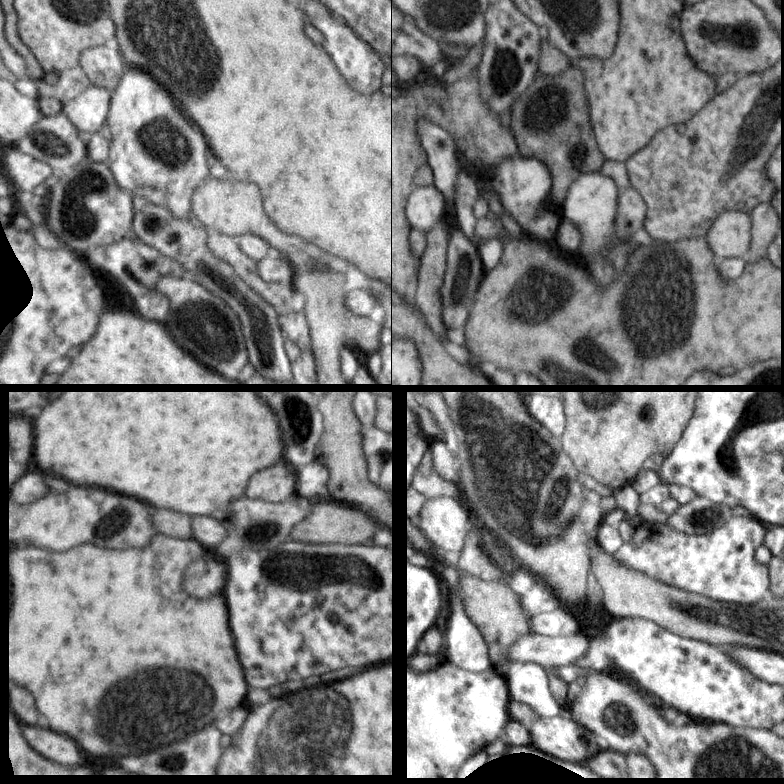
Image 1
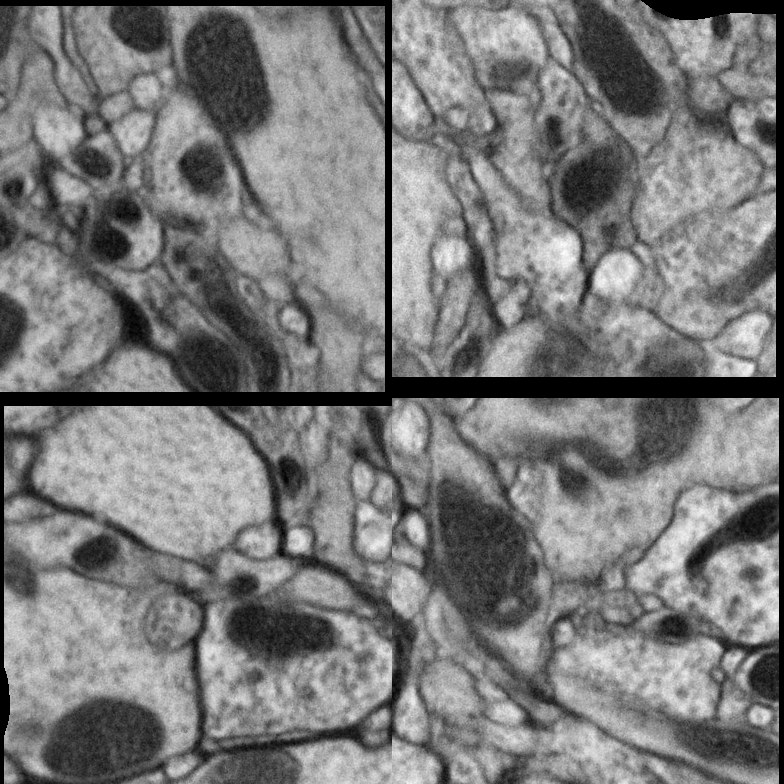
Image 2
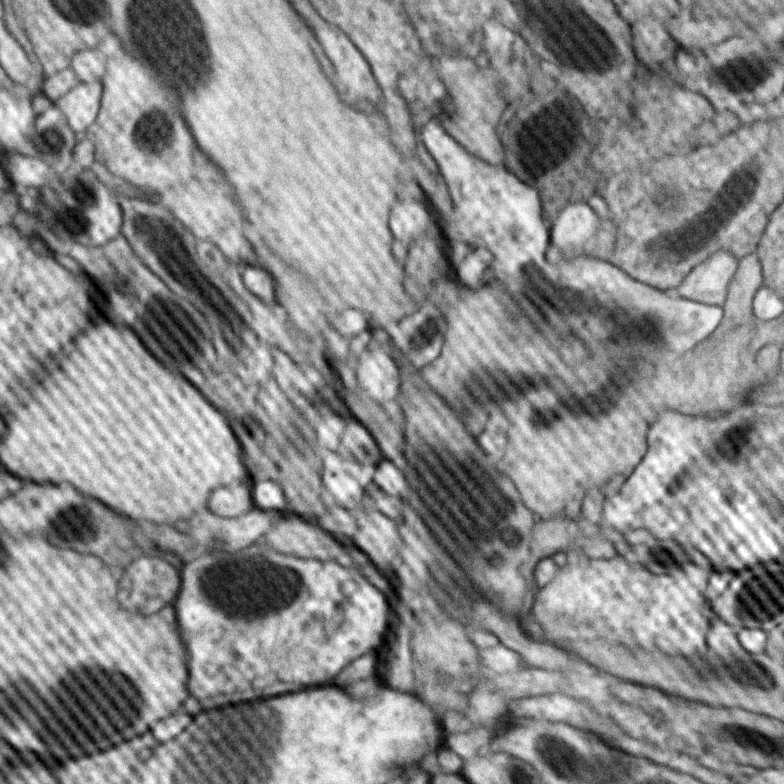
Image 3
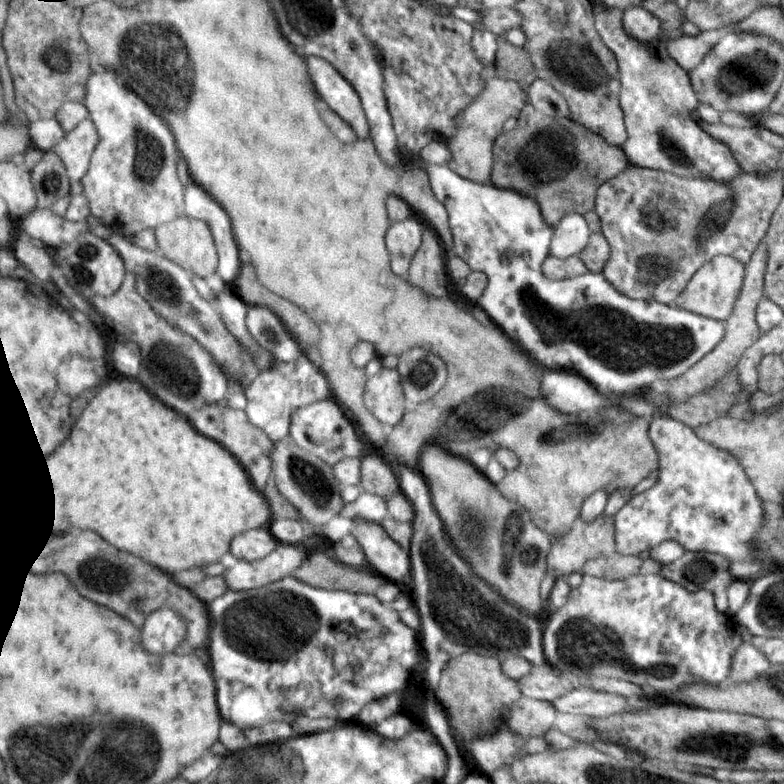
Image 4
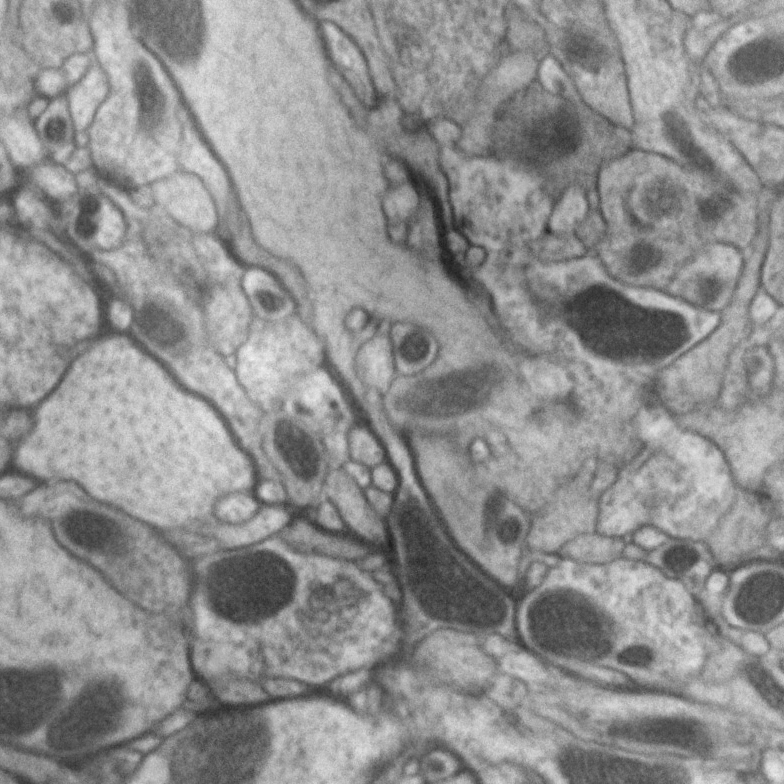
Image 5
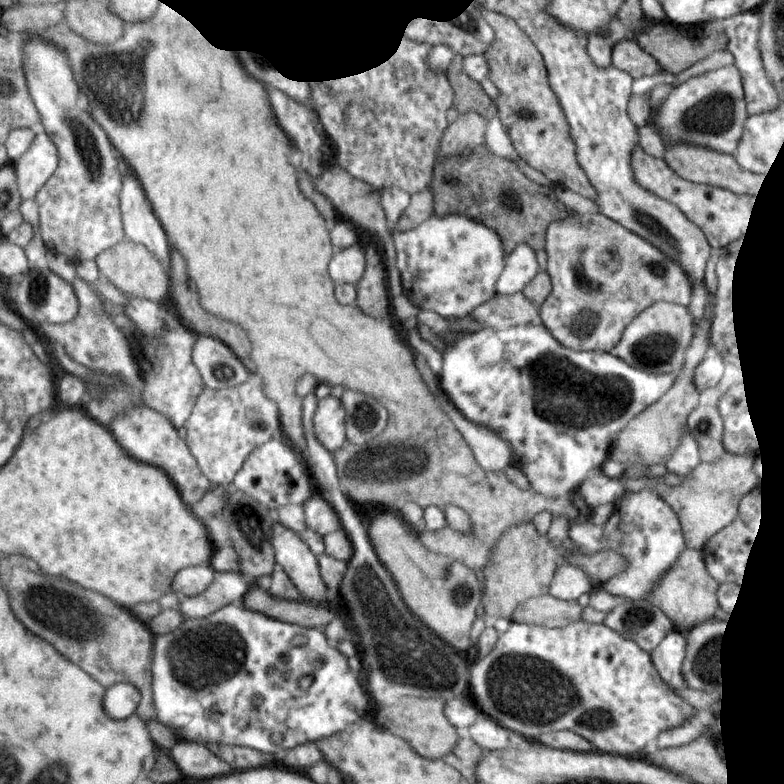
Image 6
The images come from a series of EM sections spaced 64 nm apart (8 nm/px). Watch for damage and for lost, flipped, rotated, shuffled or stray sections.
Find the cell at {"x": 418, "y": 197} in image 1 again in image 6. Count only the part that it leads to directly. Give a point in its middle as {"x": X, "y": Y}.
{"x": 349, "y": 264}

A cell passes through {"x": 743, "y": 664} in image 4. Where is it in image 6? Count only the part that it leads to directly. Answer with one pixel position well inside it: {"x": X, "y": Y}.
{"x": 672, "y": 738}

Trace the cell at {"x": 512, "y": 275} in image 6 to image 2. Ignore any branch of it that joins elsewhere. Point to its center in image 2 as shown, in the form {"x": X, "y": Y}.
{"x": 613, "y": 278}

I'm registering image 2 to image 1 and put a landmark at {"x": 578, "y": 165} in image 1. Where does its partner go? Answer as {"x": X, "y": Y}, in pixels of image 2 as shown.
{"x": 611, "y": 243}

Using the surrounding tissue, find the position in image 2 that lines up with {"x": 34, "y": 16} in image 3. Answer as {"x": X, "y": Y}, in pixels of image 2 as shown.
{"x": 93, "y": 37}

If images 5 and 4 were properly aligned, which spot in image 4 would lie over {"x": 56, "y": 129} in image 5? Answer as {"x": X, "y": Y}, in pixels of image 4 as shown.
{"x": 51, "y": 180}

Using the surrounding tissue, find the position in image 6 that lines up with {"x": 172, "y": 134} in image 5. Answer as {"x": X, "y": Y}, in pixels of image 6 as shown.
{"x": 120, "y": 206}

